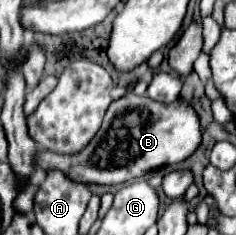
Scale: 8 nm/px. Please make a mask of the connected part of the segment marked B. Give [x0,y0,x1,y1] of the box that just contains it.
[36,93,202,185]

